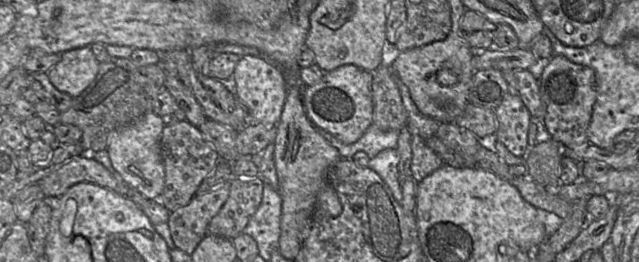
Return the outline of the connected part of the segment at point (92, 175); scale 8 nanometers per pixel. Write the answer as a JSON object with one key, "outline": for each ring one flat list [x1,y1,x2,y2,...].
{"outline":[[74,156,39,181,46,198,55,201,73,185,88,182,111,189,125,196,130,187,122,178,116,178,103,164,84,156]]}

